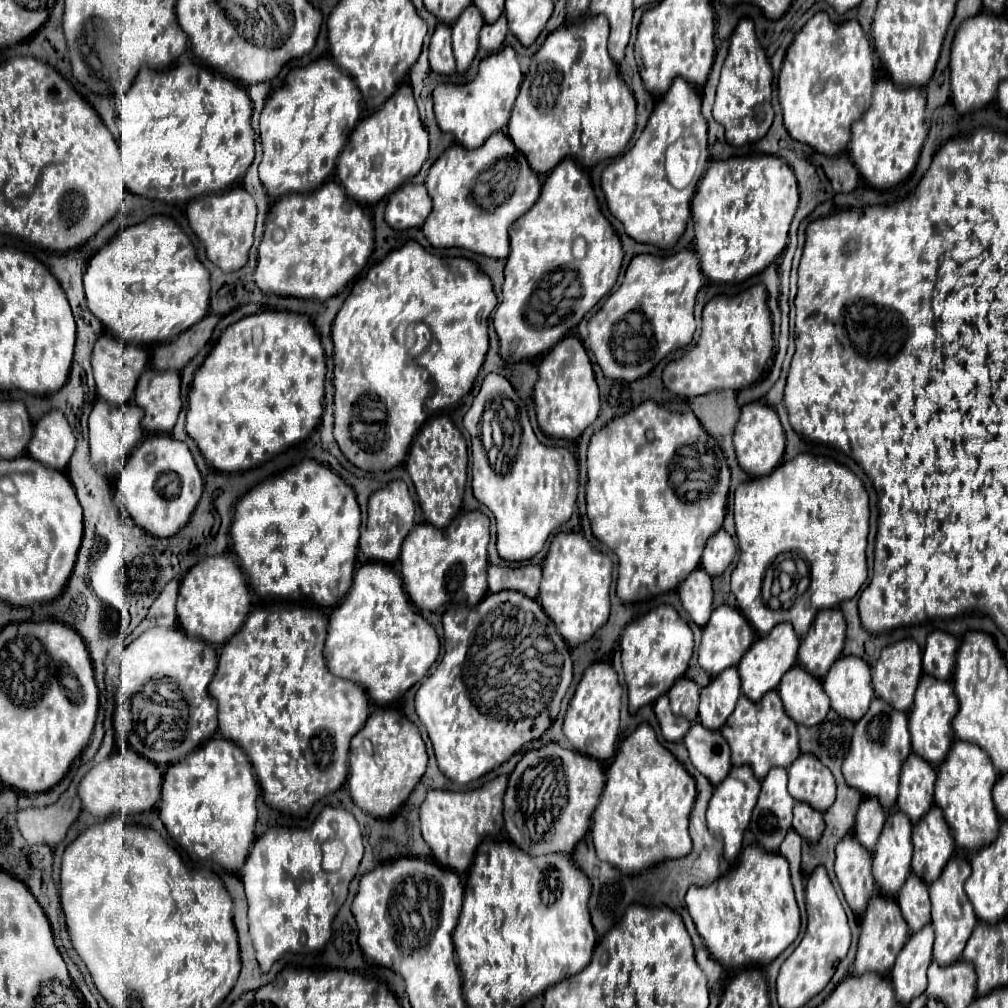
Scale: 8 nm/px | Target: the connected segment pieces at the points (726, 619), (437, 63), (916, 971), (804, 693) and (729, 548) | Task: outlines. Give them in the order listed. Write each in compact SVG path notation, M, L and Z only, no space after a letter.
M720 606L712 612L712 618L704 628L702 644L698 650L698 662L714 678L722 670L726 670L730 666L738 666L738 662L742 660L742 654L746 654L746 650L752 646L752 642L754 642L754 630L744 620L744 616L736 608Z
M438 24L432 42L430 42L430 70L436 74L452 74L456 68L456 60L452 54L452 32L450 26Z
M928 924L908 938L896 958L890 978L902 1006L908 1006L914 998L918 998L918 994L922 994L922 990L926 990L926 970L932 962L932 944L934 930Z
M794 666L782 678L778 694L784 702L786 714L804 726L814 726L826 718L830 710L830 698L822 690L822 682L808 674L802 666Z
M720 530L718 534L714 534L708 544L706 550L702 554L702 568L714 578L724 574L724 570L732 564L736 556L736 546L734 540L730 538L730 534L726 530Z

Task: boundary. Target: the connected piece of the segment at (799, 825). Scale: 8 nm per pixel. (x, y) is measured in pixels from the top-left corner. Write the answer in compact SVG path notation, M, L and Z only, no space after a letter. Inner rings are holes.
M796 802L794 806L794 822L792 822L794 830L798 832L798 836L806 842L818 842L818 834L822 834L822 814L818 814L816 810L812 810L808 804Z

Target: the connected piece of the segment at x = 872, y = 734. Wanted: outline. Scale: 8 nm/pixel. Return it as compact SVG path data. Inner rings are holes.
M874 698L870 710L856 722L850 740L850 750L842 762L842 774L850 788L856 788L864 798L876 798L884 810L890 810L898 798L898 782L904 760L912 754L908 716L896 712L890 704Z

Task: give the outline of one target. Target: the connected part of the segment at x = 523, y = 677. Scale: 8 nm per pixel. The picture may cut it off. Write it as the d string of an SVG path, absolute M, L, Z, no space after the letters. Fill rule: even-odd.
M502 590L486 596L486 600L478 604L478 612L468 606L450 606L444 612L442 624L444 658L416 692L416 712L428 730L442 774L452 782L468 784L504 764L522 746L542 738L556 720L560 702L572 682L572 660L566 642L556 632L540 604L516 590ZM474 638L476 660L466 660Z

